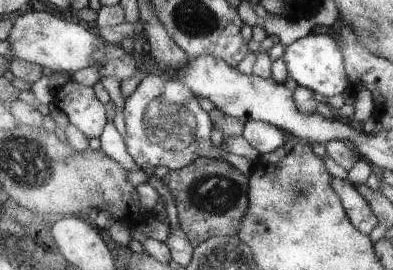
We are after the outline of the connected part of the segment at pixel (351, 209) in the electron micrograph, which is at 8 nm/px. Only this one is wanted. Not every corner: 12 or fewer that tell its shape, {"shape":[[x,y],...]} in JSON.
{"shape":[[347,179],[332,188],[344,201],[356,228],[369,235],[377,224],[375,210]]}

